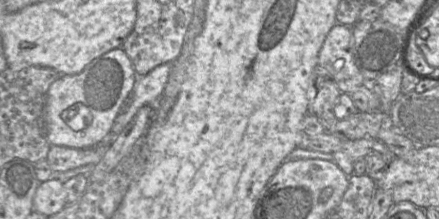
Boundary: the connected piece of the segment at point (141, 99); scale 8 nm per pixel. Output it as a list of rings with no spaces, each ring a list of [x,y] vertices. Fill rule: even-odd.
[[[163,63],[146,75],[137,76],[132,94],[112,127],[112,135],[116,137],[141,107],[156,105],[168,82],[171,69],[172,63]]]

